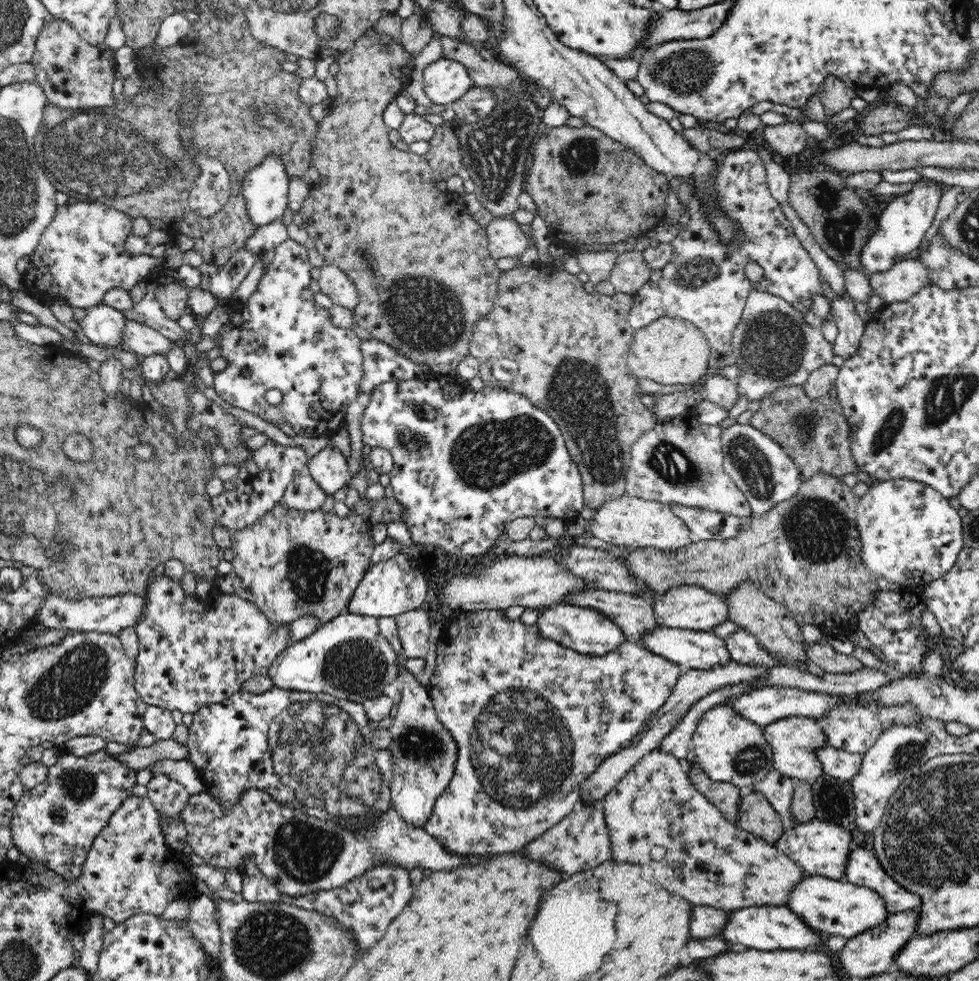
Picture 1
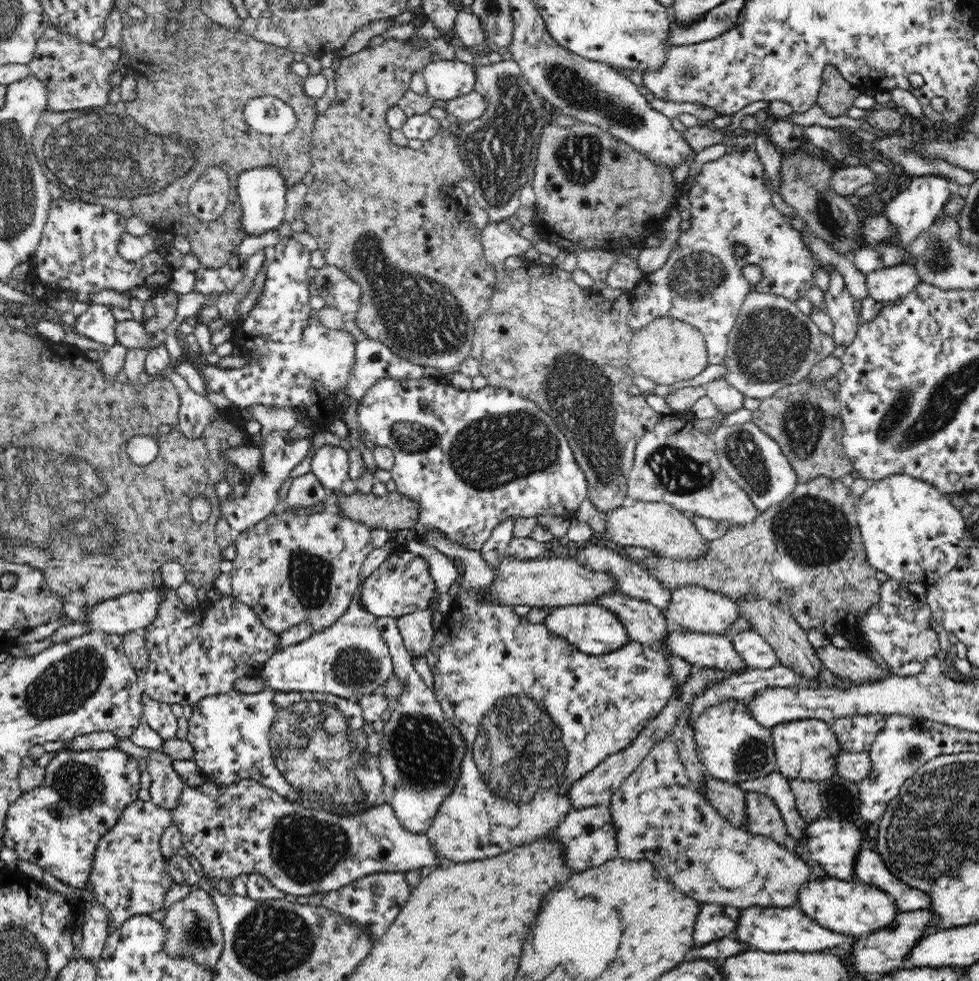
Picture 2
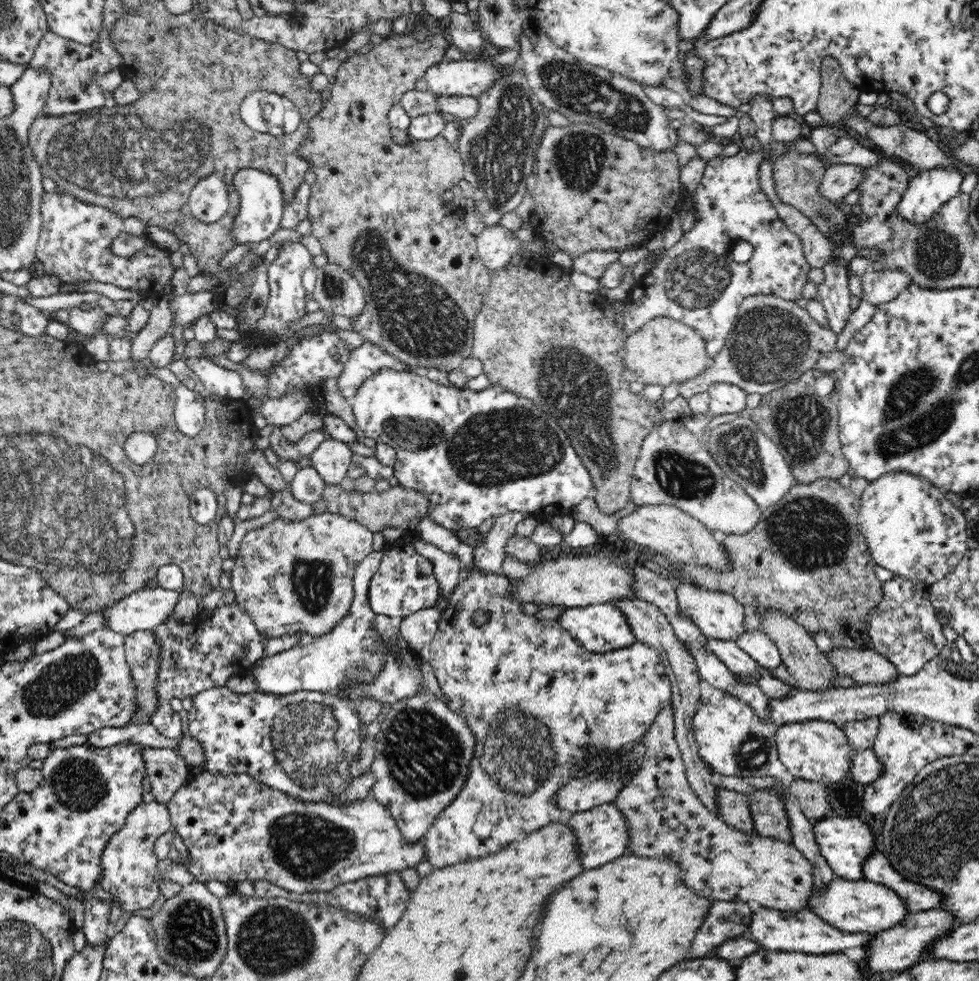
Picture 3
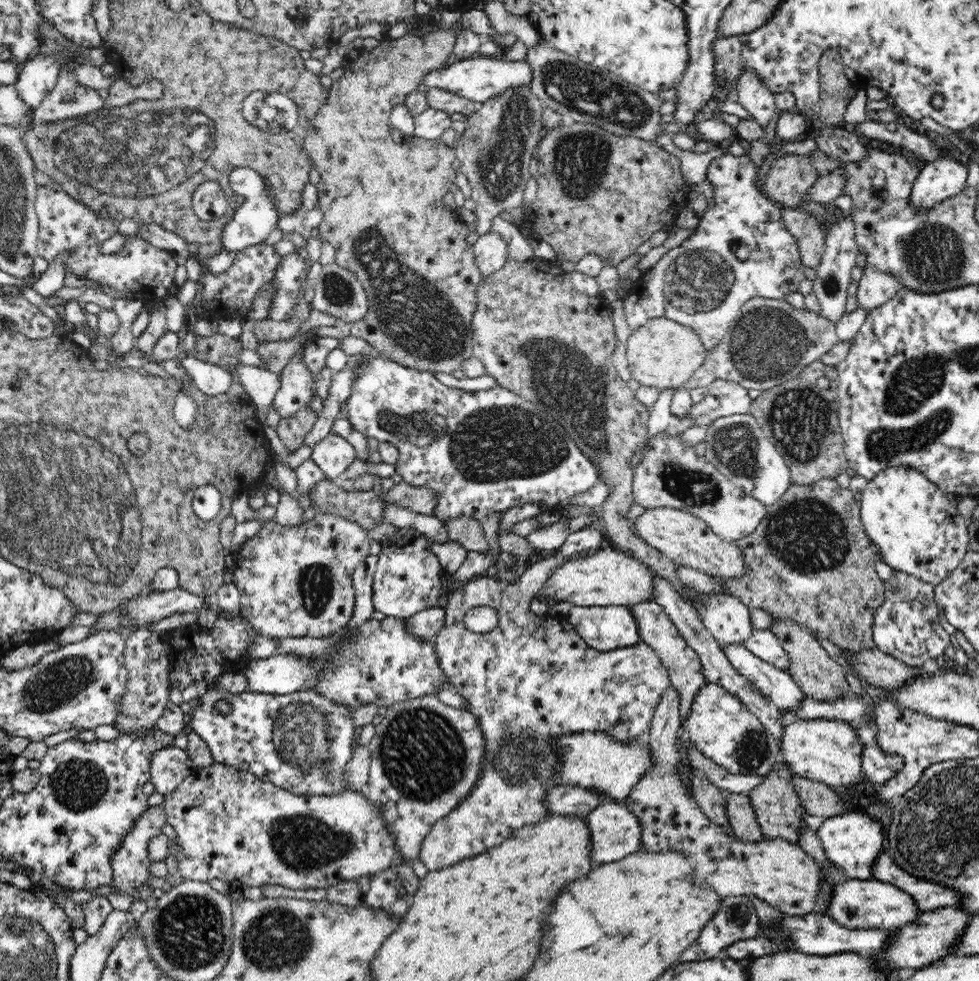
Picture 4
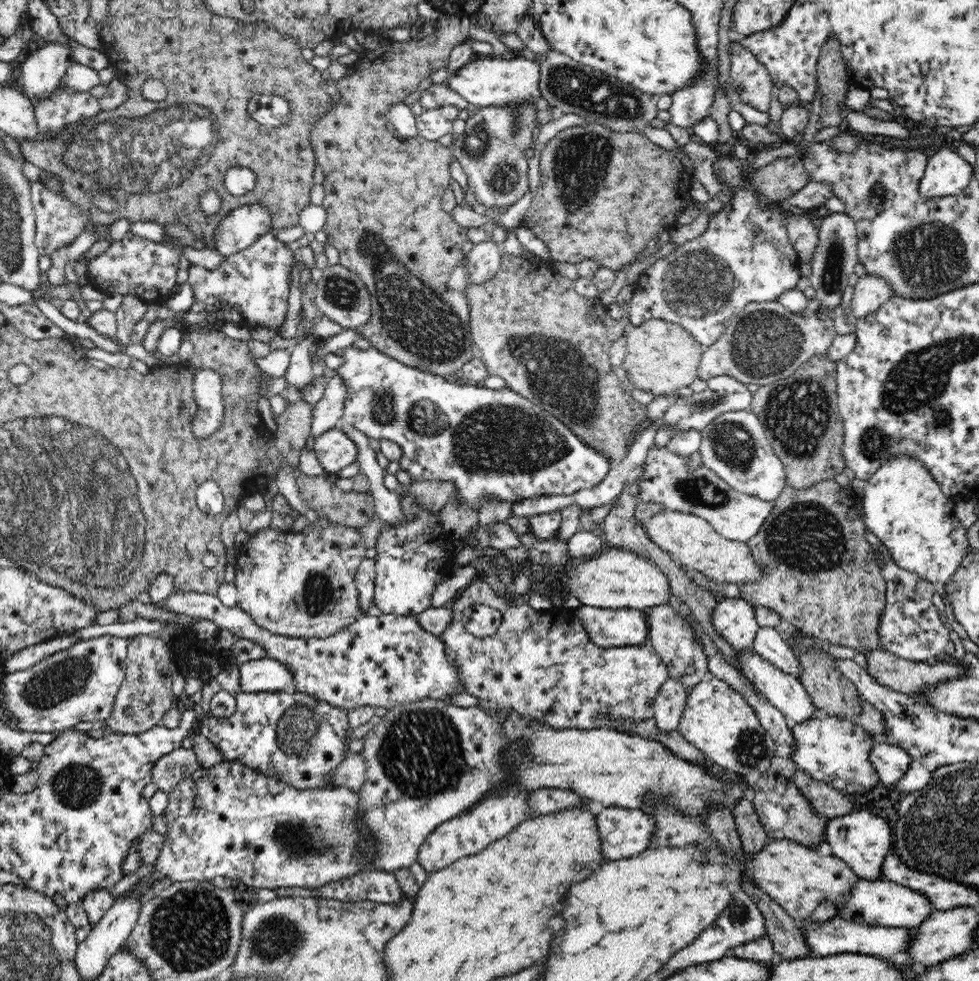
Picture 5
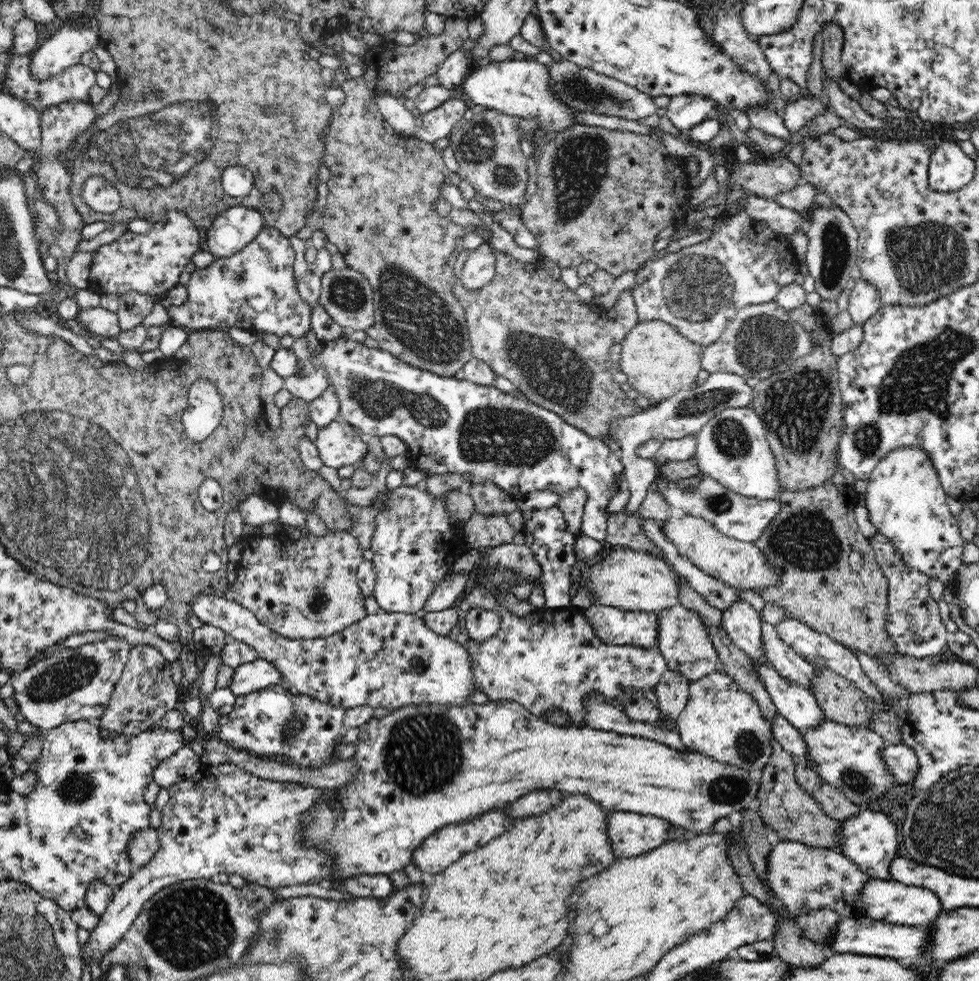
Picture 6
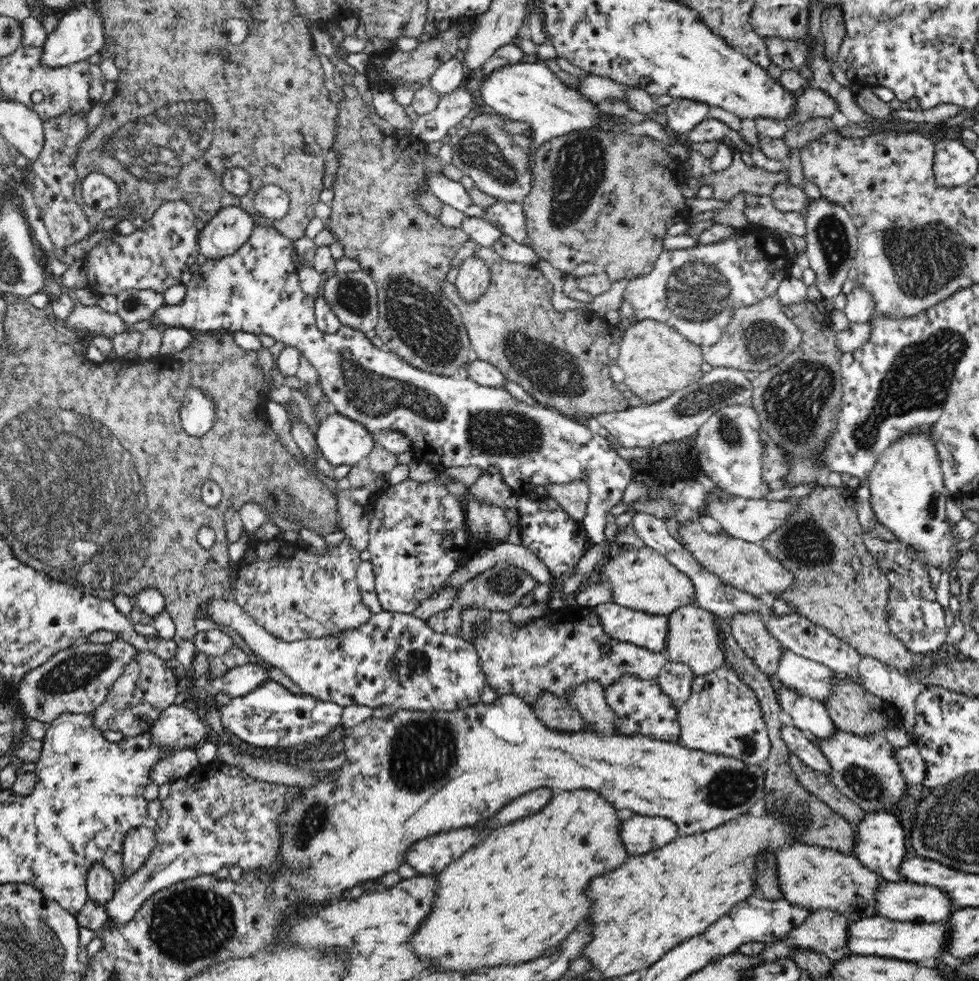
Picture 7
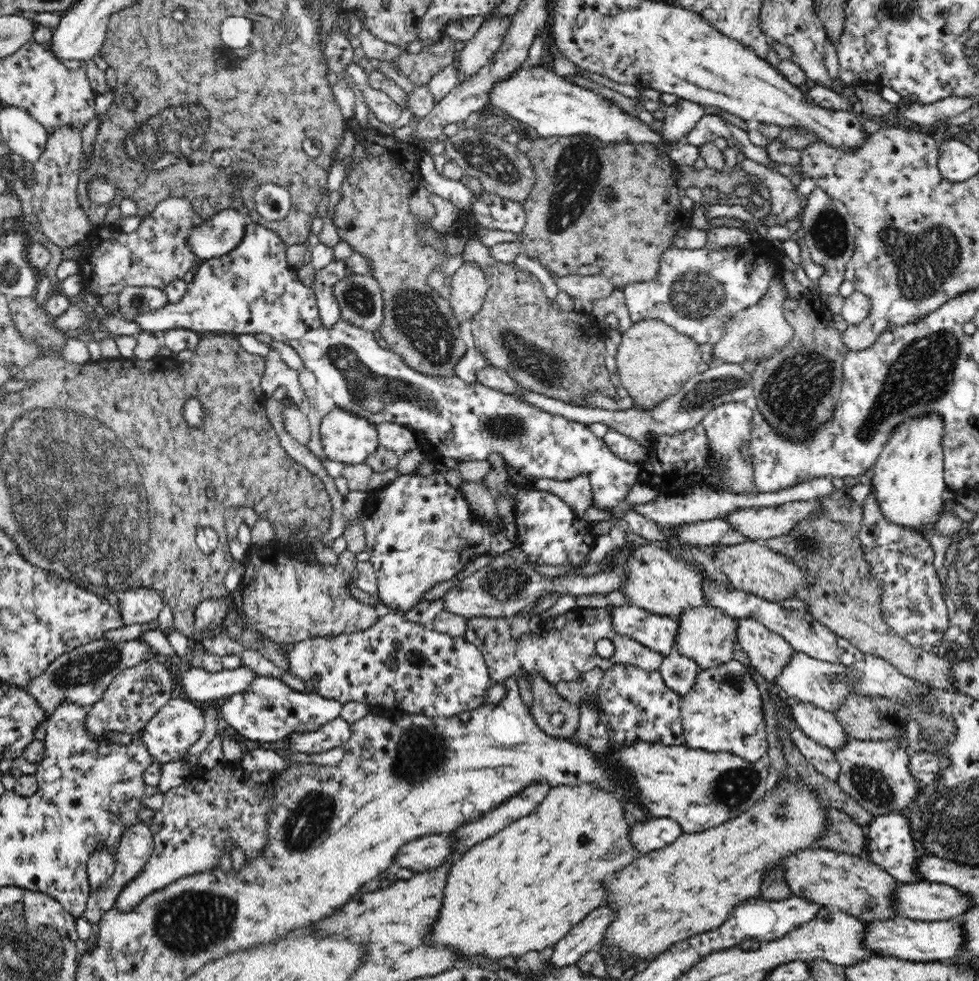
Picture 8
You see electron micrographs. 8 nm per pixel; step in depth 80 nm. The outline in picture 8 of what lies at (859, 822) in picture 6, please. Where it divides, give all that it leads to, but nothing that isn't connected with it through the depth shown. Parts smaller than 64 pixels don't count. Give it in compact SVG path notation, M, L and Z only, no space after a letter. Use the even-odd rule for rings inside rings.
M888 813L873 815L872 820L864 827L864 858L878 865L880 869L892 875L900 883L916 883L916 862L922 856L916 839L912 838L910 824L903 815L898 813Z

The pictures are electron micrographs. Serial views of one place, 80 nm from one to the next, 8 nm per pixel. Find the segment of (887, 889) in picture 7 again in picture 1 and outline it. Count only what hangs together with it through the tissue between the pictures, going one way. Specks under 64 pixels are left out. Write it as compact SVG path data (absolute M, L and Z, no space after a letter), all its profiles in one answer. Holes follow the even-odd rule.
M820 875L806 876L788 892L786 907L810 929L824 936L852 938L876 924L882 924L889 914L884 901L876 891L854 885L846 880L836 880Z

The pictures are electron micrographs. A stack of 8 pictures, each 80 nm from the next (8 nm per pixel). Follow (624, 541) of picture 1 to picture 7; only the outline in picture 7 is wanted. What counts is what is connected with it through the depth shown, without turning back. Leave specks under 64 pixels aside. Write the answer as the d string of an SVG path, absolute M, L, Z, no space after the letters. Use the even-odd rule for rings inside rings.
M699 520L678 522L678 542L692 553L703 568L714 574L721 582L753 597L761 594L784 593L794 581L794 576L780 561L772 557L760 543L746 542L722 532L708 533Z

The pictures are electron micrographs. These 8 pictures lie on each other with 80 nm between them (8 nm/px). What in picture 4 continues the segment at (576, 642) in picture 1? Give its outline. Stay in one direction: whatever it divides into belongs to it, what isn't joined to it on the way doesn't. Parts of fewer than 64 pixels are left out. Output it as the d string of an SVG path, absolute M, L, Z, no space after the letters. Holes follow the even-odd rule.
M572 606L566 619L582 641L598 651L635 646L642 642L636 621L626 606Z

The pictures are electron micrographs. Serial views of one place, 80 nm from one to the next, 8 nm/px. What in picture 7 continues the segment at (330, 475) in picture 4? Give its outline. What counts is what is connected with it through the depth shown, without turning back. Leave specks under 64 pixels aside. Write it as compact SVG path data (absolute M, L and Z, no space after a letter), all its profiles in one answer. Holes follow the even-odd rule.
M334 412L318 424L317 448L333 466L353 467L372 452L373 435L360 423Z

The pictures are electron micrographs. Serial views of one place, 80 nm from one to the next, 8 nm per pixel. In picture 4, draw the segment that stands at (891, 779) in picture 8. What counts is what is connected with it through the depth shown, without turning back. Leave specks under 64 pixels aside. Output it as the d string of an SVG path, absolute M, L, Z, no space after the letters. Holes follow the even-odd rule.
M831 719L797 720L783 726L782 731L779 750L783 754L783 763L793 774L825 782L828 786L844 786L864 780L860 769L860 752L864 746L850 723Z

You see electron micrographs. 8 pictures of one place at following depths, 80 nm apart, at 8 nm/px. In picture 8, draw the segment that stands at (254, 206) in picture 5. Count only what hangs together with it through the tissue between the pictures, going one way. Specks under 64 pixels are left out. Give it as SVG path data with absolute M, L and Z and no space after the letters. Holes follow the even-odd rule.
M237 208L217 210L190 232L190 249L198 258L218 258L236 249L242 243L248 226Z

